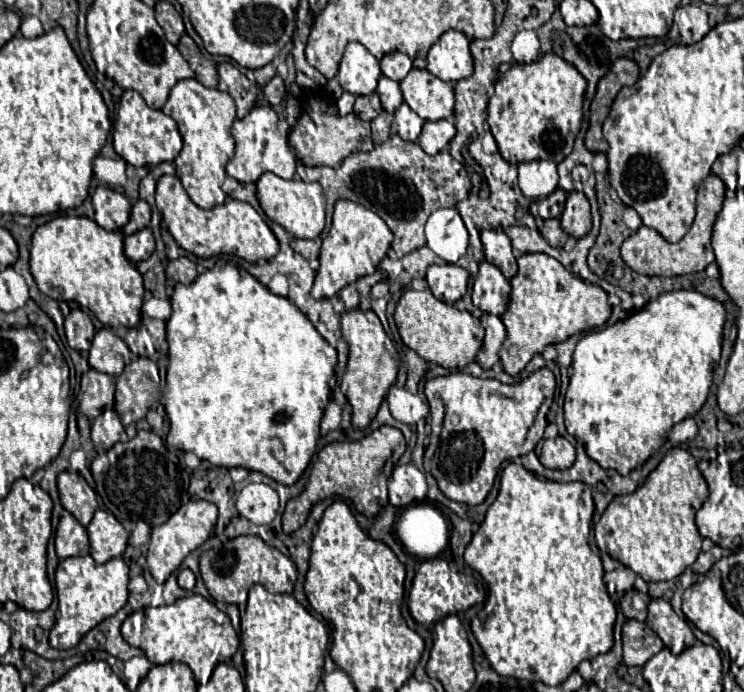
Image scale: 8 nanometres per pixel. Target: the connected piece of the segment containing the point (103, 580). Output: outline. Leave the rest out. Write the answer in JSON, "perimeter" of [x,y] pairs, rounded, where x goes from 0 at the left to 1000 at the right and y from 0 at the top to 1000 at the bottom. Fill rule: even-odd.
{"perimeter":[[[124,803],[89,806],[75,821],[75,858],[81,893],[67,910],[67,934],[78,939],[99,936],[116,913],[132,905],[140,893],[153,890],[172,867],[172,818],[164,806],[151,806],[142,815],[129,815]]]}

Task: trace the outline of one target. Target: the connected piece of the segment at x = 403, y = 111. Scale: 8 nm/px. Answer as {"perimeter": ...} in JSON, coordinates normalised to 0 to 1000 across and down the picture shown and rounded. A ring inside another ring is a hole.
{"perimeter":[[[543,147],[530,165],[530,188],[531,192],[543,199],[543,202],[551,202],[551,205],[559,205],[562,197],[565,197],[565,188],[567,188],[567,179],[570,173]]]}

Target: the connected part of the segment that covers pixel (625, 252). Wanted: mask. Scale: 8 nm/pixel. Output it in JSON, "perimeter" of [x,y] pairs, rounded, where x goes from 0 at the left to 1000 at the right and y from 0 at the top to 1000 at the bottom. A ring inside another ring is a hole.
{"perimeter":[[[954,251],[946,266],[938,275],[938,303],[935,303],[935,315],[930,329],[922,335],[922,341],[903,353],[895,350],[879,329],[871,327],[860,327],[852,338],[847,338],[839,353],[836,353],[836,376],[858,396],[871,396],[871,399],[911,399],[911,396],[933,396],[933,393],[944,393],[954,379],[960,379],[960,364],[954,355],[954,344],[957,344],[957,327],[960,318],[970,301],[973,292],[973,263]]]}

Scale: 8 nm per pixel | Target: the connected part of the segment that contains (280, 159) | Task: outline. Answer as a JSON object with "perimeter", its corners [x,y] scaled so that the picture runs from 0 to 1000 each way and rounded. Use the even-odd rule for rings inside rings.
{"perimeter":[[[344,153],[333,168],[317,173],[312,182],[317,202],[317,220],[304,240],[306,254],[320,263],[344,263],[355,249],[368,249],[382,260],[392,260],[398,251],[398,225],[387,211],[387,199],[374,191],[374,165],[363,153]]]}

